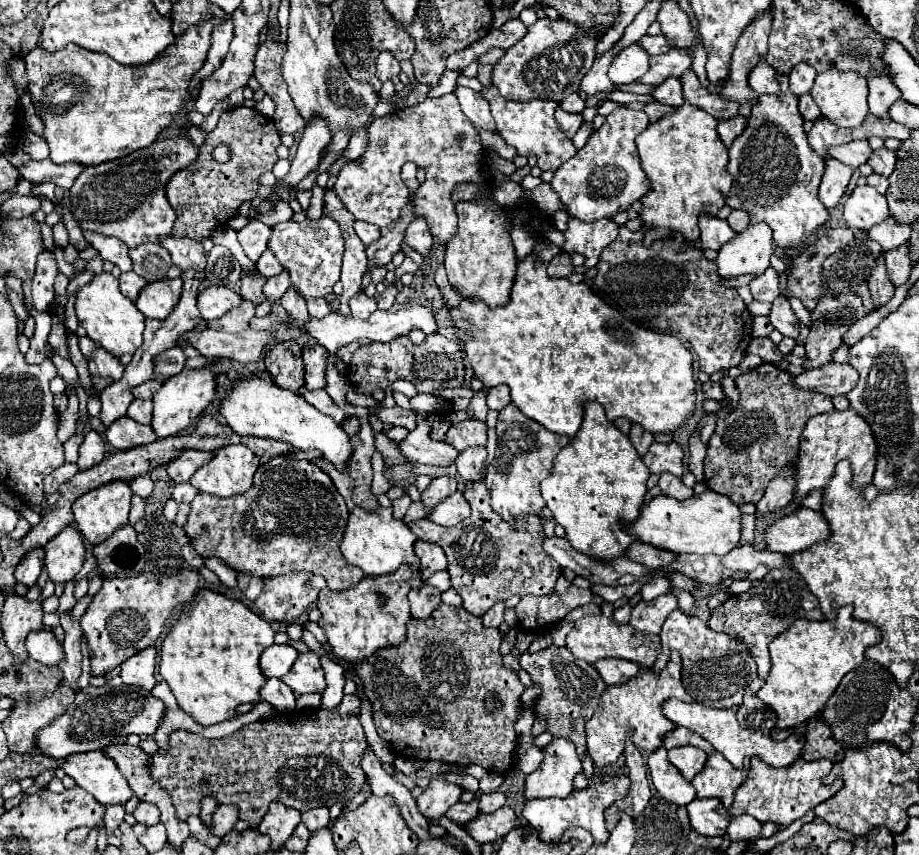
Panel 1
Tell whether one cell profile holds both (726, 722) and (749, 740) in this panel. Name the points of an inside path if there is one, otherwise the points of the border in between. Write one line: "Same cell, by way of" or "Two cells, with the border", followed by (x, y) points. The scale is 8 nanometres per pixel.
Same cell, by way of (729, 743)

